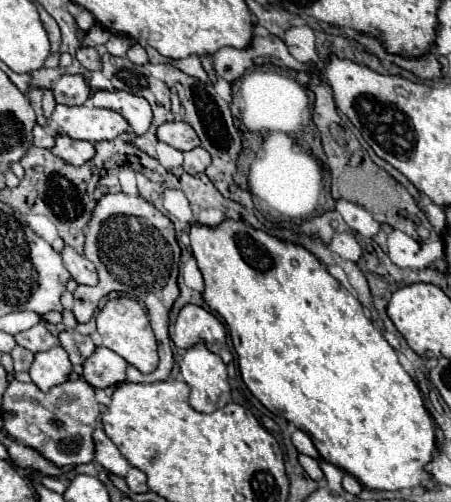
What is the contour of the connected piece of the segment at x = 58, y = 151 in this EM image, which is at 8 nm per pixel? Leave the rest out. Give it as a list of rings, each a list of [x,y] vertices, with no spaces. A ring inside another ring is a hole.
[[[68,135],[56,137],[56,145],[54,145],[52,153],[70,165],[82,165],[96,155],[94,145],[90,141],[78,141],[78,139],[72,139]]]

